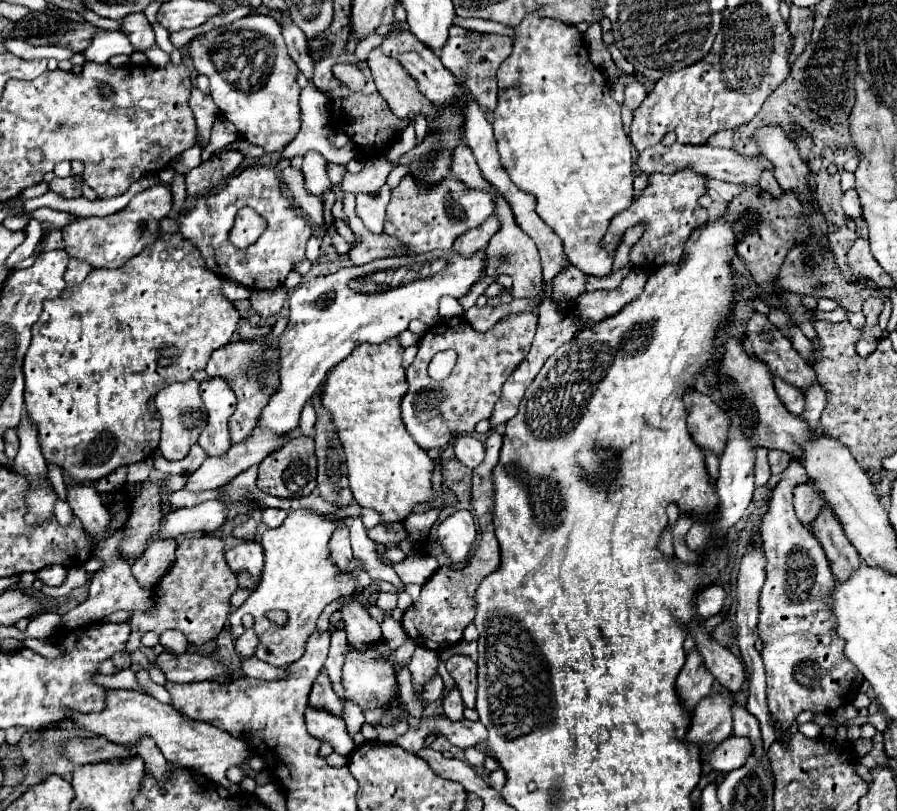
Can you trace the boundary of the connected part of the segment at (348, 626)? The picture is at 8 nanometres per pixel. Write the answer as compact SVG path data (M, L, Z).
M352 594L340 596L338 602L342 602L340 614L344 620L344 630L348 634L348 644L364 648L382 638L380 624L368 614L368 610L352 610Z

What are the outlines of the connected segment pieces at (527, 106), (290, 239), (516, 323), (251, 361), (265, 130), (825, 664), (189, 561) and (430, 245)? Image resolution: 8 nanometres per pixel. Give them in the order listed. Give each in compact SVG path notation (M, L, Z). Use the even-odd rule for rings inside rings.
M534 10L514 26L514 32L512 54L502 62L496 76L498 106L494 136L502 166L520 190L536 196L536 212L562 238L568 260L584 274L604 276L612 268L612 250L616 244L602 248L600 240L614 214L628 208L634 200L632 144L622 130L620 104L610 98L606 76L590 62L586 42L576 26L540 16L540 10Z
M246 168L238 176L232 176L224 190L204 198L192 200L178 218L180 232L200 250L206 266L220 278L234 280L252 290L276 290L284 284L294 264L304 260L306 242L312 236L310 222L300 216L300 210L288 202L280 192L280 174L274 168ZM240 208L254 208L268 226L262 236L248 248L236 250L228 242L228 230Z
M510 314L506 320L498 322L488 332L476 332L462 316L440 320L430 326L420 342L414 362L406 368L408 392L402 398L402 422L408 434L424 450L444 448L454 432L472 432L480 420L488 420L496 400L500 398L500 388L506 378L518 368L526 358L536 332L536 314ZM452 348L458 354L456 366L446 380L432 380L428 376L428 364L432 356L440 350Z
M232 340L228 346L218 348L212 356L208 366L204 368L210 376L228 378L238 404L236 412L230 420L230 438L232 444L242 442L256 426L256 418L260 416L260 410L268 404L268 394L272 394L272 386L276 386L276 342L246 342L246 340Z
M256 14L256 16L240 18L224 28L214 28L212 32L206 32L192 40L190 54L192 54L196 70L208 76L210 94L220 114L236 126L238 134L244 140L264 148L266 152L278 152L296 138L300 130L300 116L302 116L300 102L298 102L300 86L296 84L300 70L296 62L290 58L284 38L282 38L282 30L274 18Z
M792 458L788 468L782 472L782 480L772 490L772 496L768 500L768 508L760 522L760 536L762 536L762 548L766 554L766 582L760 592L760 620L758 620L758 632L764 642L762 648L762 660L766 666L768 676L768 708L776 720L776 724L782 730L788 730L794 722L794 718L802 710L810 712L834 712L840 706L852 704L860 684L862 674L856 670L856 666L844 658L842 654L842 642L832 634L832 618L828 618L828 612L824 610L824 598L828 596L828 590L832 590L832 584L836 584L834 574L830 572L828 558L820 546L820 542L808 532L806 526L800 526L794 508L792 508L792 492L798 484L806 482L808 474L804 468L804 462L800 458Z
M202 536L200 538L185 539L179 543L176 550L176 562L172 566L172 570L158 582L156 592L154 592L154 606L148 612L134 612L126 624L130 624L132 628L132 636L128 640L126 650L134 652L140 646L140 634L142 632L156 632L162 634L164 630L180 630L190 644L206 644L208 640L216 638L220 634L220 630L224 628L228 614L230 614L230 596L238 590L238 578L236 574L228 568L226 560L224 560L224 542L220 538Z
M406 174L402 182L392 190L392 200L386 210L384 232L402 240L410 252L426 254L432 250L450 250L452 242L472 230L478 228L488 216L494 212L492 194L480 190L468 190L462 182L454 178L444 178L434 186L420 186L412 174Z

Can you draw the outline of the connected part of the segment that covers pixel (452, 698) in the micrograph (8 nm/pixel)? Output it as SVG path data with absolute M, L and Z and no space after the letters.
M452 688L444 698L442 698L442 706L444 706L444 714L452 720L460 720L462 718L462 710L464 710L464 702L460 698L458 688Z

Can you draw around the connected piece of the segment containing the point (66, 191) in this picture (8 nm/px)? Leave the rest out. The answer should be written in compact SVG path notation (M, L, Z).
M68 176L68 178L54 178L50 182L50 190L58 192L64 198L78 198L78 196L82 196L82 190L80 190L80 186L76 184L76 180L72 176Z

